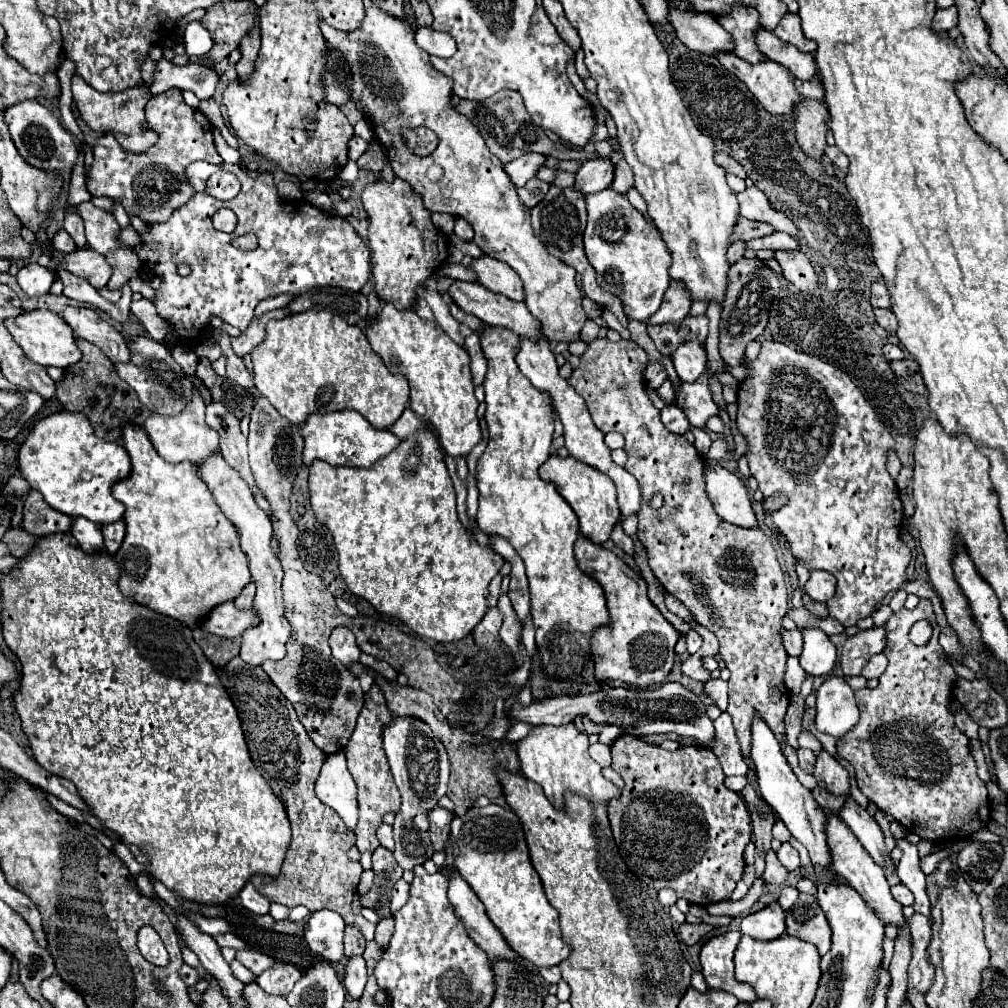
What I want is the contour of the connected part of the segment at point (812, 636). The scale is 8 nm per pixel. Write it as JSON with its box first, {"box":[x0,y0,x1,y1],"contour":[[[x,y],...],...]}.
{"box":[800,628,836,676],"contour":[[[804,628],[804,650],[800,654],[800,666],[806,674],[828,676],[836,662],[836,648],[820,628]]]}

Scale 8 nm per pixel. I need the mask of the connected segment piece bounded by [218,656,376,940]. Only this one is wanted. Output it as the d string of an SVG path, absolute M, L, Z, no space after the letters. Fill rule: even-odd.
M236 656L218 674L238 710L252 762L270 784L272 792L282 800L292 826L292 840L280 874L274 878L254 874L250 882L270 902L280 902L290 908L302 904L310 912L318 912L322 908L334 910L348 926L358 928L366 940L374 940L376 924L350 910L362 874L360 862L352 862L346 856L348 848L354 846L354 832L350 832L342 818L338 818L338 814L324 806L314 794L314 782L326 754L314 746L292 704L282 696L260 666L250 666Z

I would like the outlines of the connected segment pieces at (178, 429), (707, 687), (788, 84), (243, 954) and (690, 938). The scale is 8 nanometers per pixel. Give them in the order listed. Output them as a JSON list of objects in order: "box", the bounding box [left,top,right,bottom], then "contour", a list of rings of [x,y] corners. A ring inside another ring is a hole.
[{"box":[144,390,218,462],"contour":[[[194,390],[188,406],[183,412],[177,416],[162,416],[151,413],[146,422],[144,422],[144,430],[150,438],[150,442],[154,444],[156,452],[166,460],[166,462],[204,462],[208,456],[212,456],[214,452],[218,452],[218,432],[214,432],[205,422],[206,404],[202,402],[198,390]]]},{"box":[704,678,728,712],"contour":[[[721,678],[711,679],[704,684],[704,692],[722,712],[726,711],[728,706],[728,682]]]},{"box":[714,54,802,114],"contour":[[[716,54],[714,58],[726,70],[730,70],[730,74],[738,76],[738,80],[748,86],[748,90],[758,98],[758,102],[762,102],[764,110],[770,114],[788,114],[802,98],[794,88],[792,74],[766,56],[758,64],[740,60],[734,54]]]},{"box":[236,950,274,974],"contour":[[[238,950],[236,952],[236,960],[238,962],[242,962],[252,974],[262,974],[264,970],[268,970],[272,964],[274,964],[274,960],[270,958],[270,956],[266,956],[266,954],[262,954],[262,952],[258,952],[258,950]]]},{"box":[678,922,716,946],"contour":[[[684,922],[684,924],[680,924],[678,930],[680,930],[680,936],[682,936],[684,944],[692,946],[692,944],[696,944],[702,936],[706,936],[714,928],[716,926],[710,926],[710,924],[688,924],[688,922]]]}]

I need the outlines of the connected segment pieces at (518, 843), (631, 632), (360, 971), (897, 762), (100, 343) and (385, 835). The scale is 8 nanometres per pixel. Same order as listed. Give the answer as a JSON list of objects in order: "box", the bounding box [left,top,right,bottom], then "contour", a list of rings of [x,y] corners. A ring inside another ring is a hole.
[{"box":[450,804,570,968],"contour":[[[496,804],[486,808],[474,806],[464,816],[454,816],[450,834],[460,850],[456,856],[456,868],[484,902],[488,918],[504,934],[512,950],[538,968],[558,966],[566,960],[570,946],[562,940],[558,912],[546,900],[540,876],[528,858],[528,846],[518,816]]]},{"box":[574,536,680,686],"contour":[[[580,536],[574,544],[574,554],[580,570],[592,576],[606,594],[610,622],[592,634],[594,676],[598,680],[622,680],[630,686],[652,686],[664,682],[674,664],[674,644],[680,638],[676,628],[658,612],[648,598],[646,580],[630,570],[614,552]]]},{"box":[344,956,366,1000],"contour":[[[354,956],[346,962],[346,976],[344,976],[344,988],[350,998],[358,1000],[362,996],[362,990],[366,986],[366,962],[362,956]]]},{"box":[836,600,990,840],"contour":[[[920,600],[914,610],[898,610],[884,624],[886,630],[886,648],[888,666],[878,678],[876,688],[856,690],[856,702],[860,708],[858,724],[846,732],[836,742],[838,754],[848,760],[856,770],[858,788],[862,794],[874,802],[882,812],[894,816],[906,830],[918,834],[926,840],[944,840],[948,836],[968,838],[974,830],[984,828],[990,820],[990,804],[986,784],[976,774],[976,762],[968,750],[968,738],[954,724],[952,704],[952,686],[958,680],[954,666],[950,664],[946,652],[938,644],[940,628],[936,624],[930,600]],[[928,620],[934,626],[932,638],[926,646],[914,646],[908,638],[908,632],[914,622]]]},{"box":[62,306,130,364],"contour":[[[68,306],[62,318],[70,324],[78,338],[96,344],[114,364],[130,362],[130,350],[124,336],[116,332],[116,328],[110,326],[106,320],[102,320],[96,310]]]},{"box":[378,824,394,850],"contour":[[[382,824],[382,826],[378,828],[378,840],[380,840],[380,844],[382,844],[384,848],[388,848],[388,850],[394,850],[394,840],[392,840],[392,828],[390,828],[388,824]]]}]

